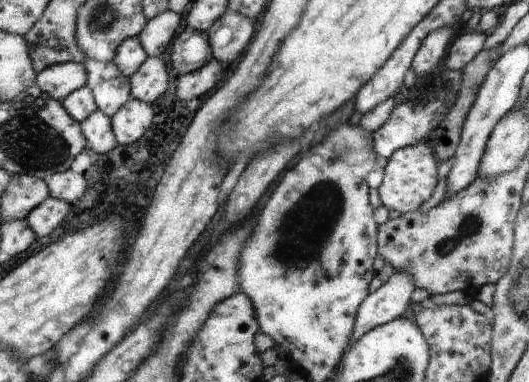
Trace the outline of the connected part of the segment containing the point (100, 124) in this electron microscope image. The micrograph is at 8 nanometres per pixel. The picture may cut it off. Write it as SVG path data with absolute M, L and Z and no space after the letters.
M100 110L94 111L88 119L81 123L81 131L85 133L90 149L94 152L104 154L116 148L117 139L113 133L112 118Z

